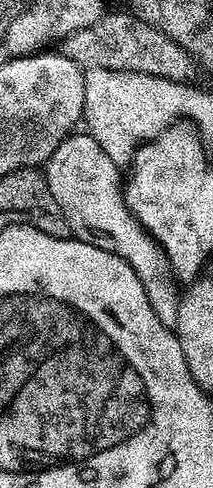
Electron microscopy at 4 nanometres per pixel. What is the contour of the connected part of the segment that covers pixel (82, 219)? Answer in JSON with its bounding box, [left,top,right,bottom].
[44,134,180,329]

